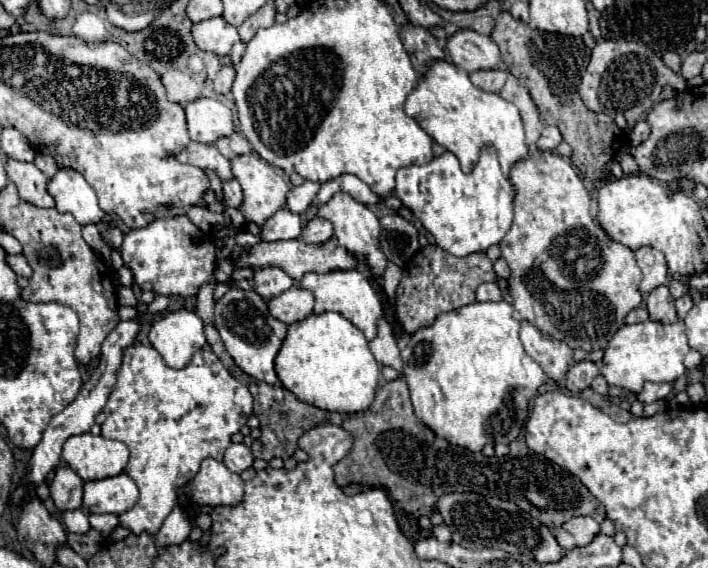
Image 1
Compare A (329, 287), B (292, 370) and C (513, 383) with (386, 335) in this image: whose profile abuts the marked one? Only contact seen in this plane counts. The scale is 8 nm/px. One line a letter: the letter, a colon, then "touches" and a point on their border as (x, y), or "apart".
A: touches (377, 330)
B: touches (373, 354)
C: touches (402, 362)

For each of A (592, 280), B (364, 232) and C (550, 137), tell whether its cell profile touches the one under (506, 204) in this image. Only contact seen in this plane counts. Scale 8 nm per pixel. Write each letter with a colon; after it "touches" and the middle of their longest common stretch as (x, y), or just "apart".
A: touches (513, 208)
B: apart
C: apart

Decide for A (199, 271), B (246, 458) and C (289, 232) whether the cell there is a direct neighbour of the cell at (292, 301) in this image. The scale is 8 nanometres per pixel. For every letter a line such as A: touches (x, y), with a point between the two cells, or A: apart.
A: apart
B: apart
C: apart

